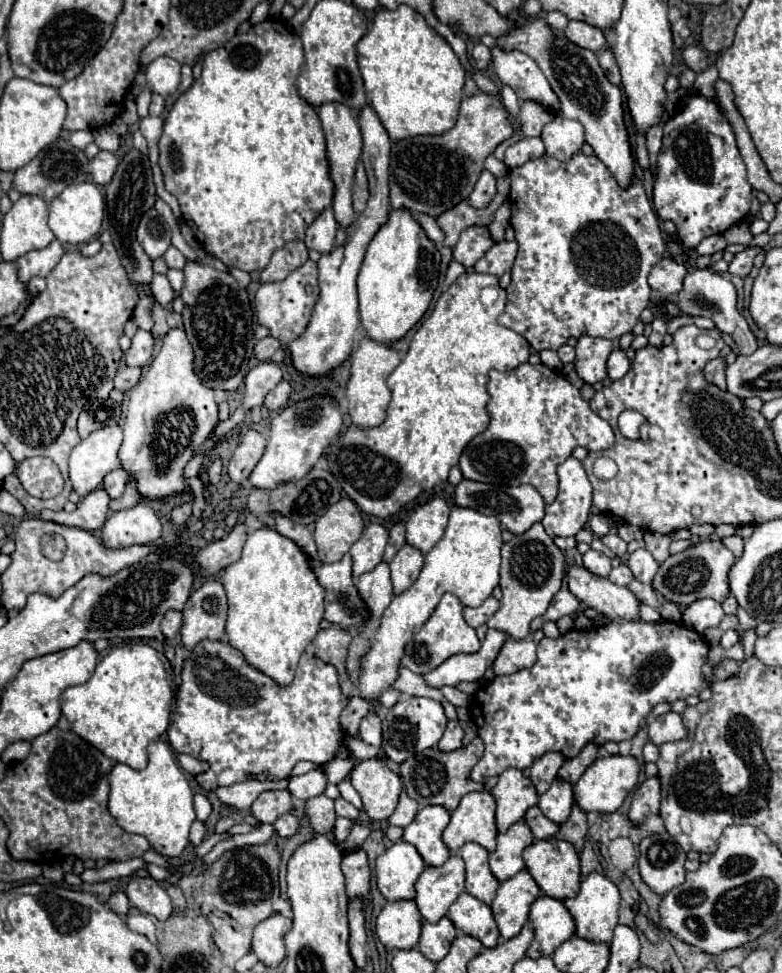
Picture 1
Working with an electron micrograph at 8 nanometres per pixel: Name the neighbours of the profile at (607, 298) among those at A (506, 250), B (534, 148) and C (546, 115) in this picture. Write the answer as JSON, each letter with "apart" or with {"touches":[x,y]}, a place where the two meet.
{"A":{"touches":[516,253]},"B":{"touches":[527,162]},"C":"apart"}

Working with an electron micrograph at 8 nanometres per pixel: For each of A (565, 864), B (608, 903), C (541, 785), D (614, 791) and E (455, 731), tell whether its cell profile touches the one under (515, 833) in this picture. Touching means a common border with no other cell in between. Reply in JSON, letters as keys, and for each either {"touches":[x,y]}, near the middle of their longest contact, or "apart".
{"A":{"touches":[522,853]},"B":"apart","C":"apart","D":"apart","E":"apart"}

